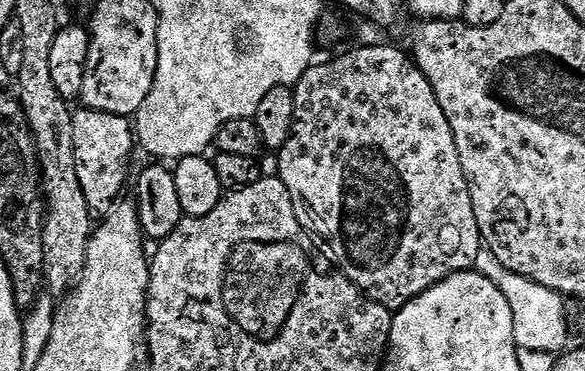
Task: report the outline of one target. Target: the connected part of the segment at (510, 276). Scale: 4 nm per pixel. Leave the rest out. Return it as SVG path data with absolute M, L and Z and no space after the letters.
M483 247L478 251L475 272L490 279L490 283L494 283L494 287L498 287L502 295L506 295L506 303L510 303L514 319L514 339L517 346L555 355L565 348L563 345L568 341L568 317L564 314L565 298L561 294L522 275L514 275L514 271L506 271L506 267L502 267L502 263L494 259L490 250Z

